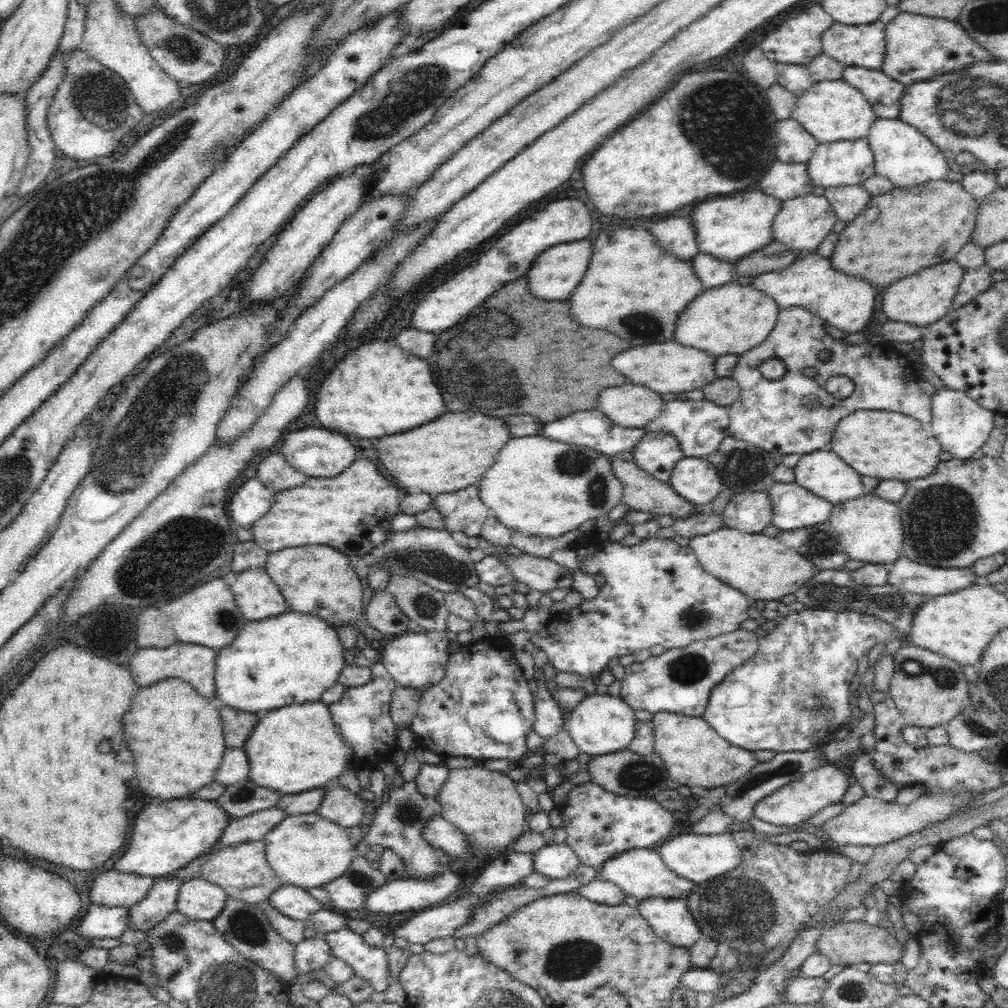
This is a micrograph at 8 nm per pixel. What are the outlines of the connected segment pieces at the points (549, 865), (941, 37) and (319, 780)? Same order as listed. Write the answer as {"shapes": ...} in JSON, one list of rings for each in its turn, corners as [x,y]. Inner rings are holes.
{"shapes":[[[[564,843],[546,844],[533,858],[534,870],[551,879],[559,879],[569,874],[580,864],[577,854]]],[[[899,11],[885,24],[886,54],[881,71],[904,85],[911,85],[950,71],[958,72],[980,61],[998,60],[983,46],[968,38],[964,28],[956,22],[936,16]]],[[[322,701],[294,703],[262,713],[243,748],[249,762],[249,779],[281,794],[298,794],[336,783],[338,776],[351,767],[350,762],[355,756],[352,748],[342,741],[328,705]]]]}

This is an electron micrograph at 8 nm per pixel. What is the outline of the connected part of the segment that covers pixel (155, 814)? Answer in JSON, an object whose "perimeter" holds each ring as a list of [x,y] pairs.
{"perimeter":[[[182,797],[148,804],[136,814],[134,832],[113,869],[140,876],[164,877],[207,853],[222,836],[230,816],[215,800]]]}

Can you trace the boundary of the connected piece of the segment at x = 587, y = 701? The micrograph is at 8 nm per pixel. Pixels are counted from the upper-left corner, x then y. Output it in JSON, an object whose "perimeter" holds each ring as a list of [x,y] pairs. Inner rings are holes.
{"perimeter":[[[588,695],[570,712],[568,732],[580,753],[591,757],[614,753],[628,747],[636,730],[634,712],[620,697]]]}

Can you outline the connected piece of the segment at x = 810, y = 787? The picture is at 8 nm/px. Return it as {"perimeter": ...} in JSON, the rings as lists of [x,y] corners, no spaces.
{"perimeter":[[[826,764],[804,772],[796,780],[787,780],[784,786],[775,790],[771,795],[758,800],[753,808],[753,816],[774,824],[774,826],[794,826],[814,816],[826,806],[842,802],[844,794],[851,786],[849,778],[852,774],[834,764]]]}

